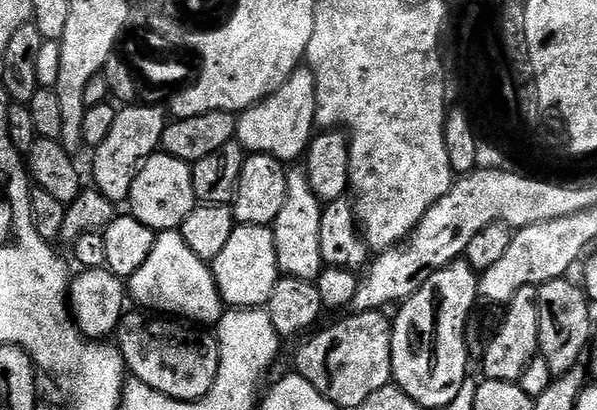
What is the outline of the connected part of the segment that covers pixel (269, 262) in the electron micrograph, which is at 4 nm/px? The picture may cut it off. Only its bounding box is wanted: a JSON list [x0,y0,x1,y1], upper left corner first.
[210,224,281,309]

